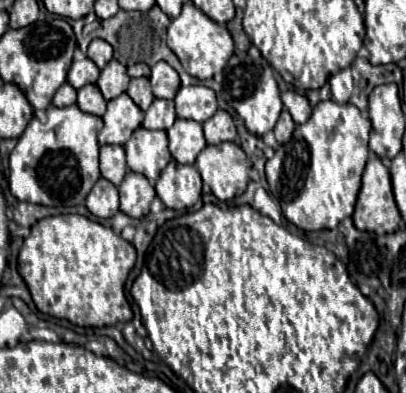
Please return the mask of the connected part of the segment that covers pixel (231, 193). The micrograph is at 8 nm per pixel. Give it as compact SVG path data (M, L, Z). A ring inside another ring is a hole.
M235 143L207 145L199 153L195 167L201 173L203 183L211 187L219 201L235 199L247 189L251 163Z

